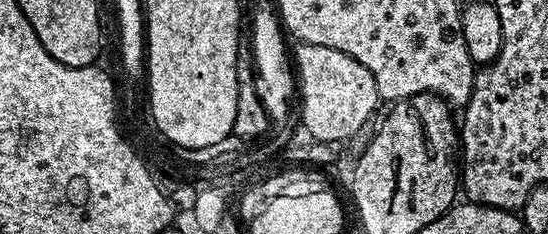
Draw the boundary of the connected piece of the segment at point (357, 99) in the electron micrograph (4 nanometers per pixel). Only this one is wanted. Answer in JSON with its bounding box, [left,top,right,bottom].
[292,43,380,141]

